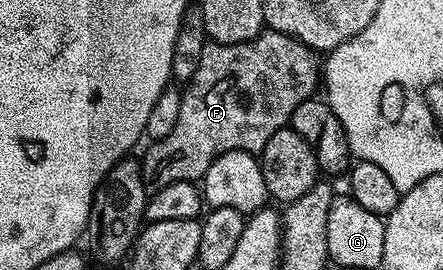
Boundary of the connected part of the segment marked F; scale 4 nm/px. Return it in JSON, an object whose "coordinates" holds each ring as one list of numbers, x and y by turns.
{"coordinates":[[264,30,249,42,240,44,217,44,208,42,199,58,196,73,182,89,180,113,177,124,165,138,154,141,152,147,141,156,143,183,154,190,182,180,202,181,211,171,211,163,226,152,262,153,265,142,277,134,277,130,288,127,293,110,301,102,316,95,315,87,321,84,321,56,314,48,305,46,292,36]]}

